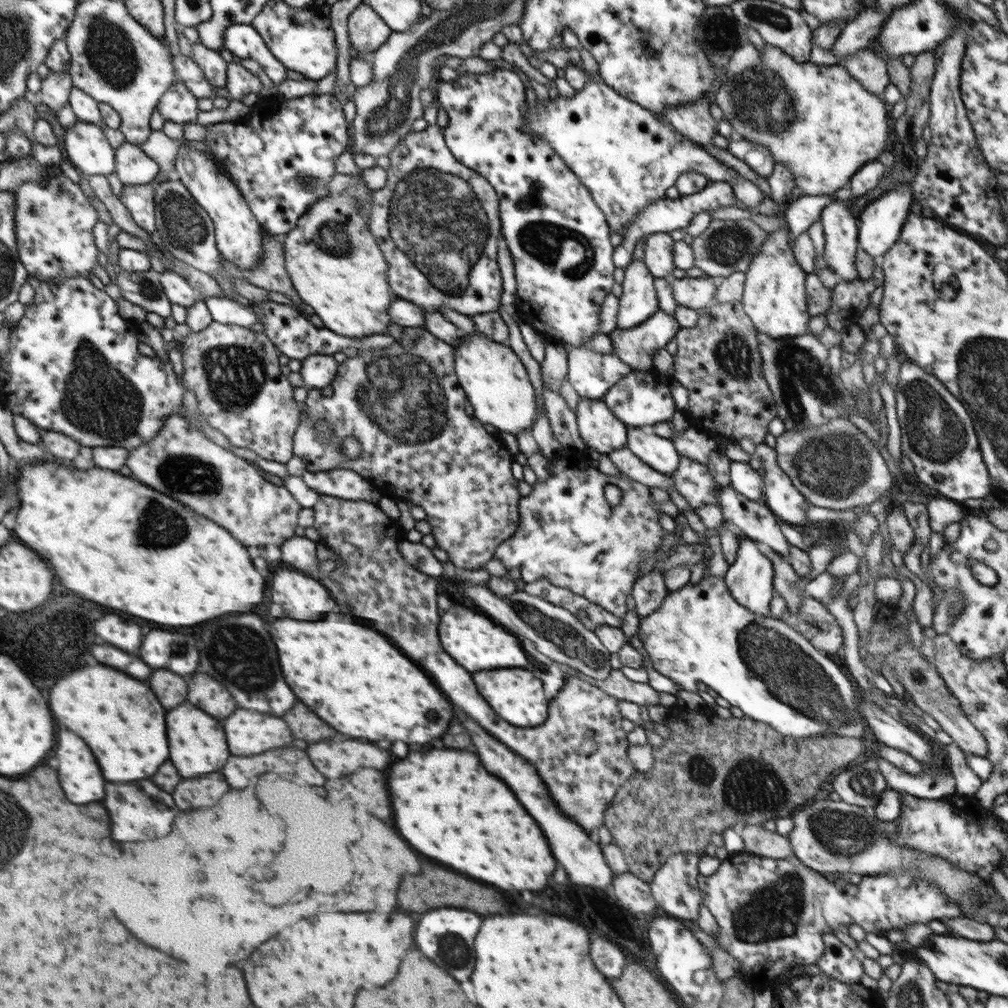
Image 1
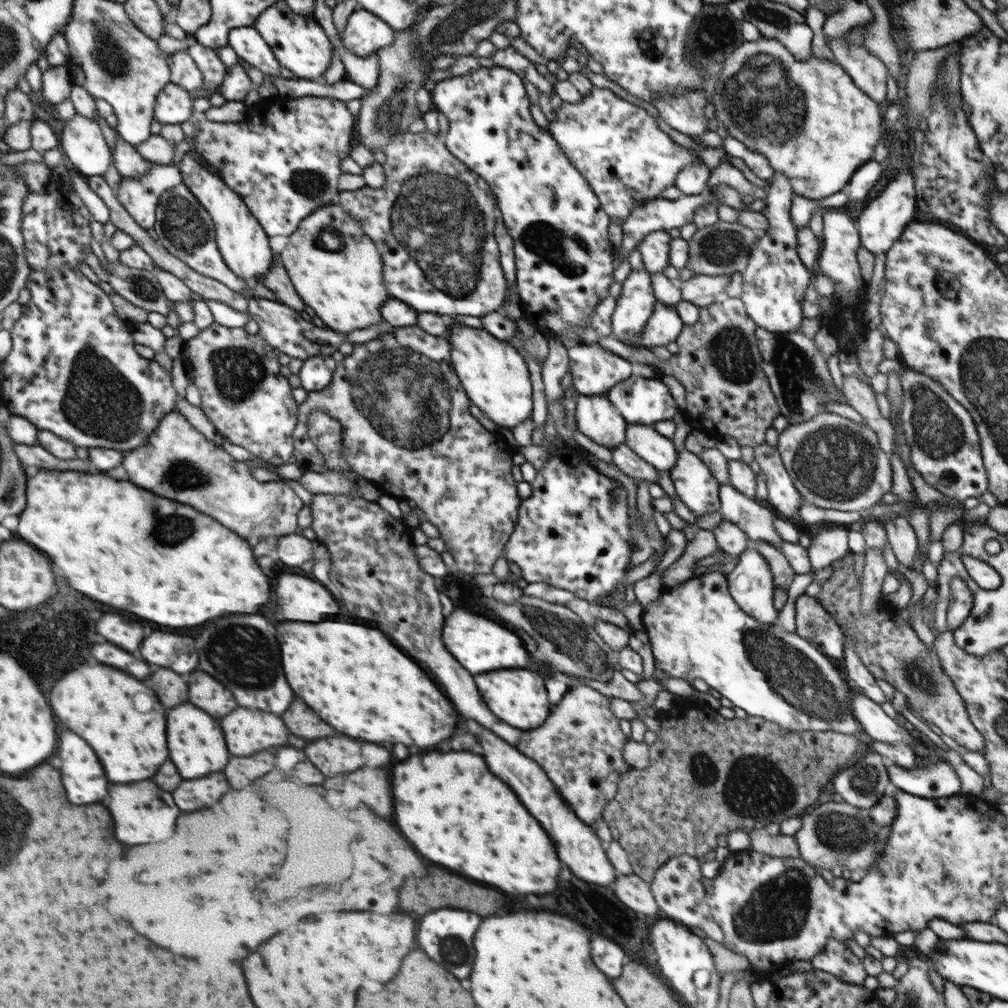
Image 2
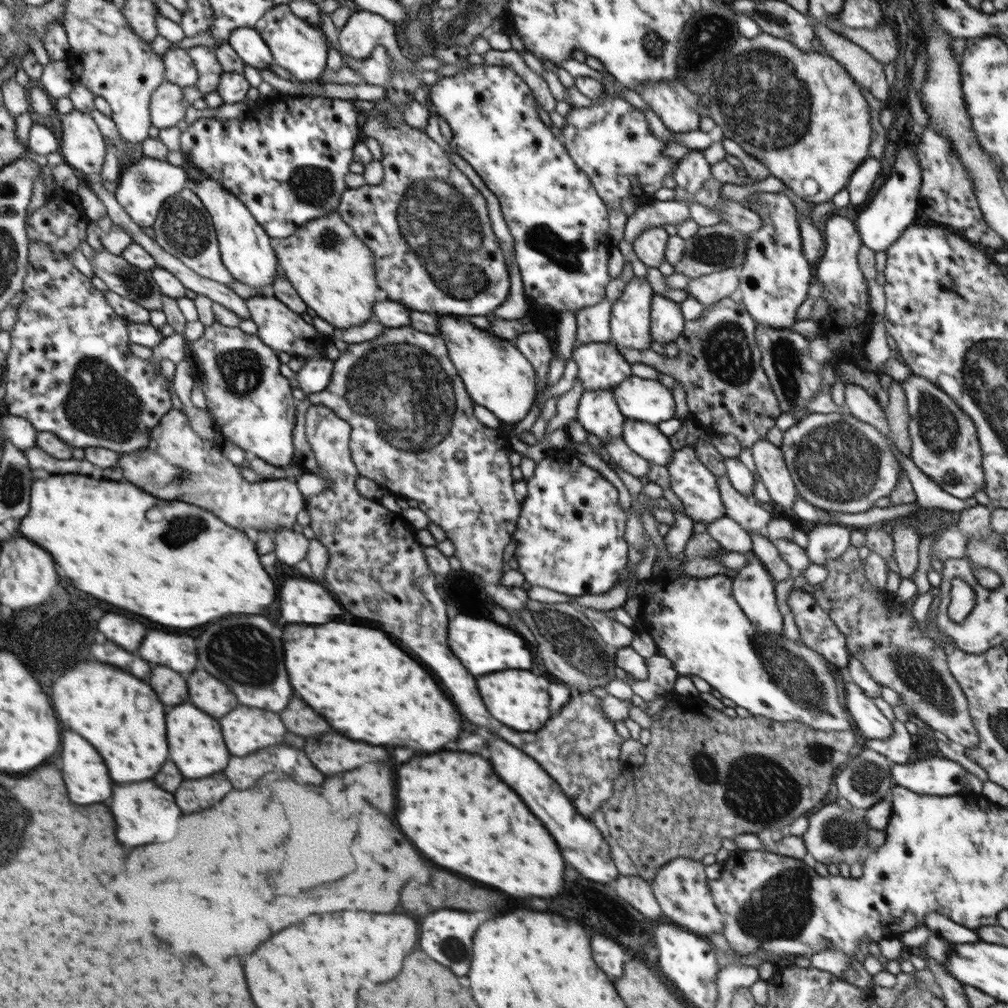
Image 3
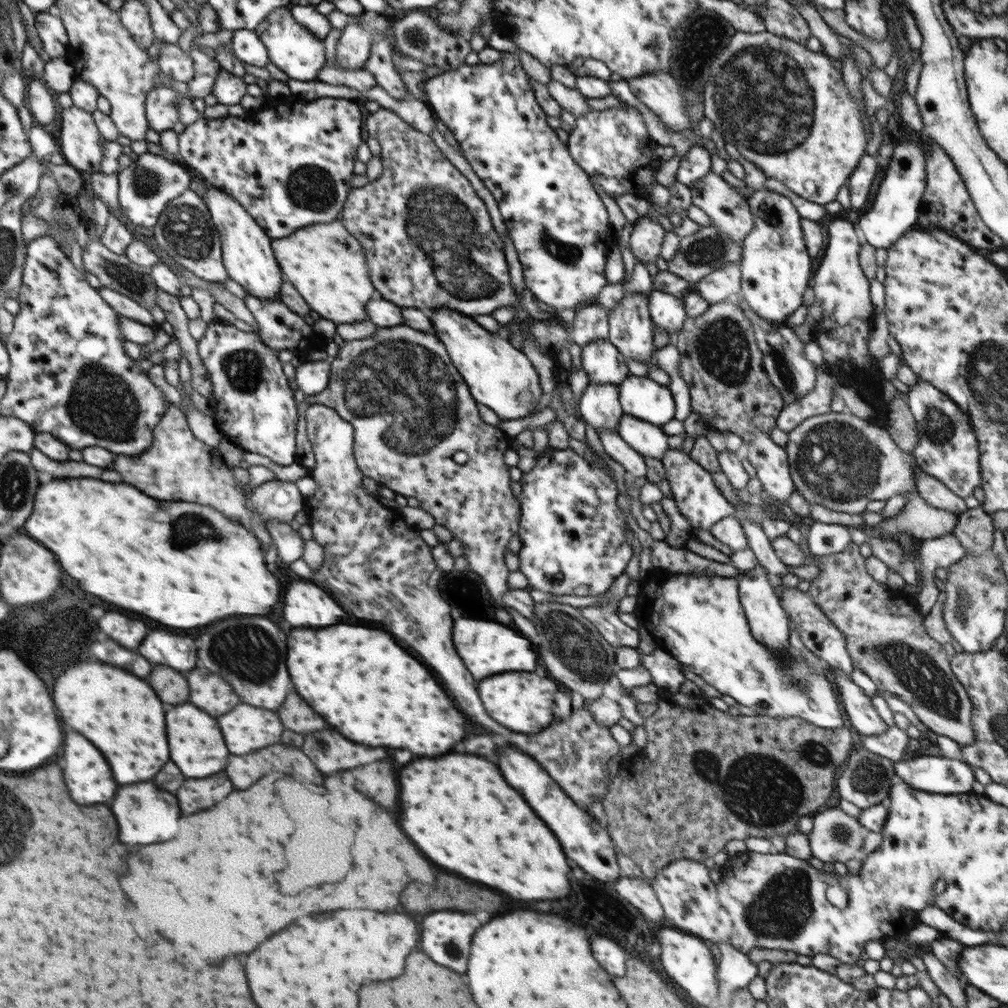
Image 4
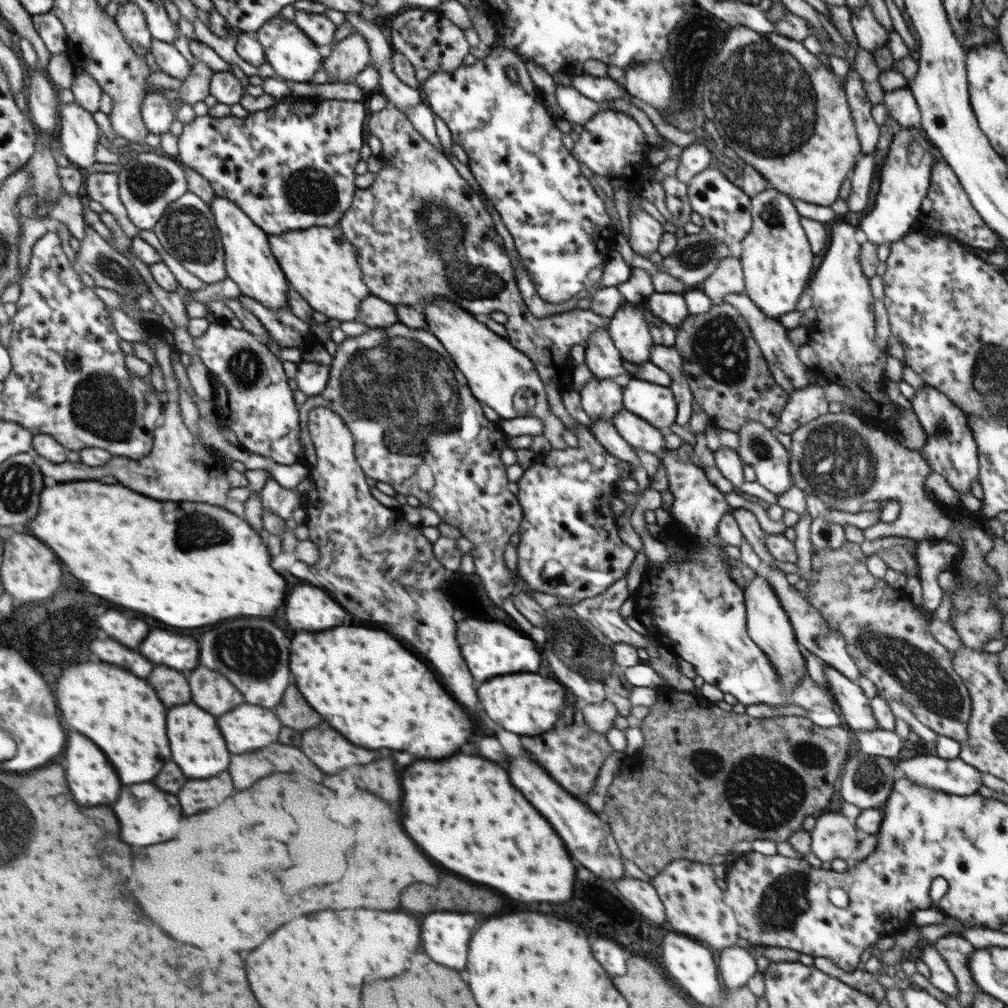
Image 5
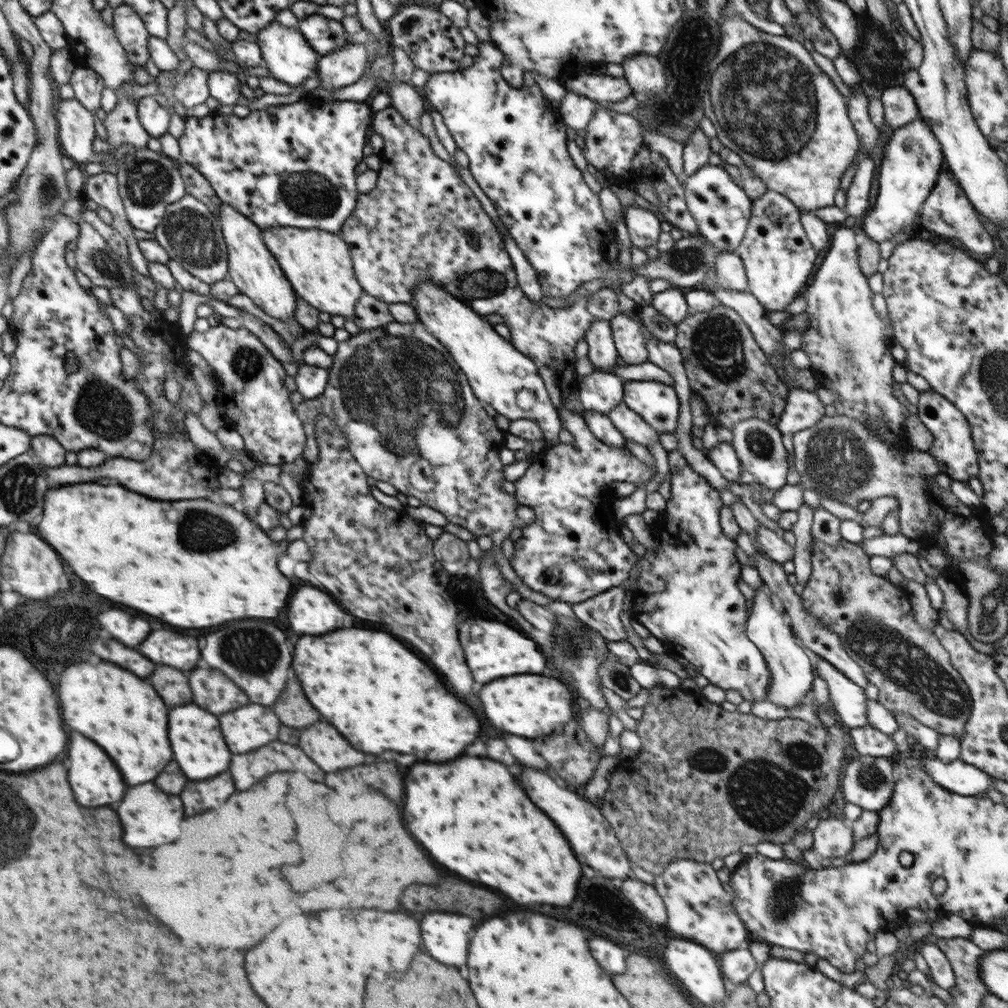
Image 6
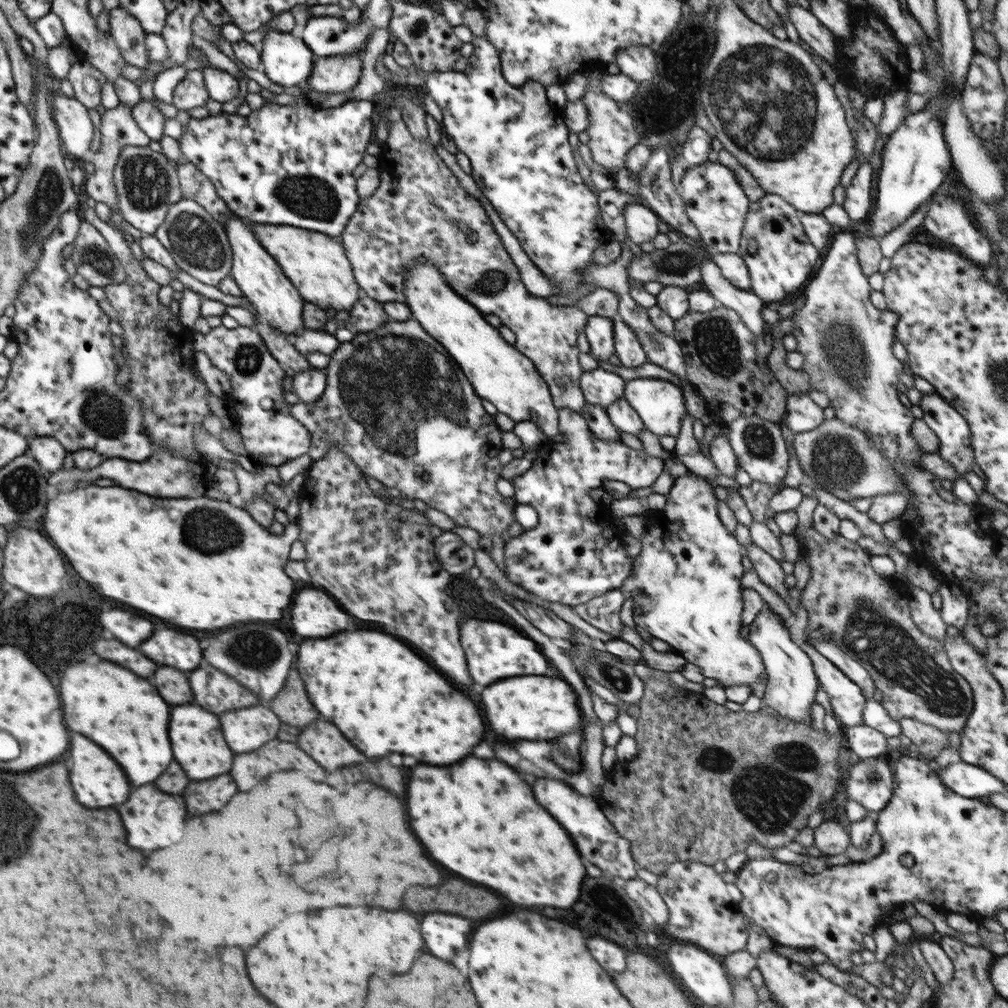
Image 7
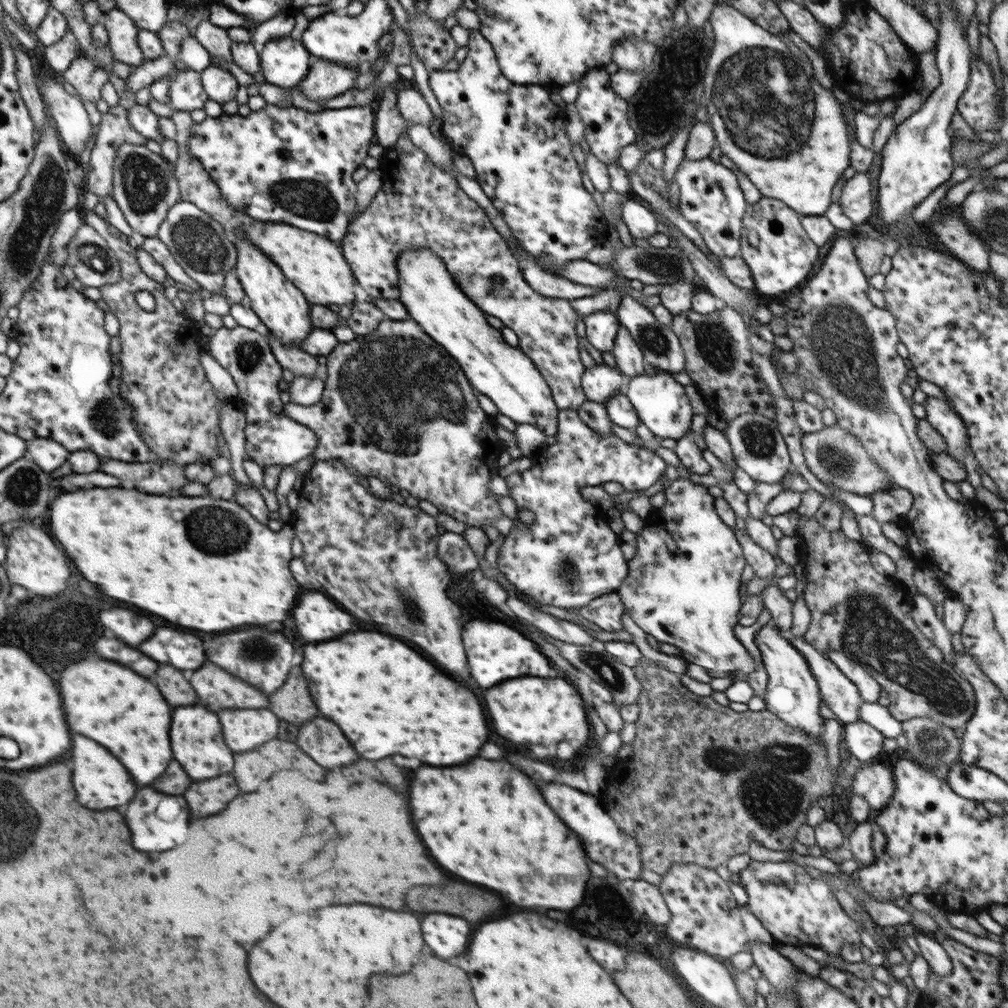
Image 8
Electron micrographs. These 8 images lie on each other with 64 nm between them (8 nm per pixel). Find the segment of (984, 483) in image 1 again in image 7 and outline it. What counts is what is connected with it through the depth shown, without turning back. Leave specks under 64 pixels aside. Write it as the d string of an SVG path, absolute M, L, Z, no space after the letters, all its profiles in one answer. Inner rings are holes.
M936 392L923 394L919 407L924 412L922 420L931 428L932 434L935 434L940 439L938 454L945 461L950 462L952 468L958 472L958 478L964 478L967 472L973 471L986 483L984 472L980 469L980 465L975 462L971 444L971 432L964 417Z

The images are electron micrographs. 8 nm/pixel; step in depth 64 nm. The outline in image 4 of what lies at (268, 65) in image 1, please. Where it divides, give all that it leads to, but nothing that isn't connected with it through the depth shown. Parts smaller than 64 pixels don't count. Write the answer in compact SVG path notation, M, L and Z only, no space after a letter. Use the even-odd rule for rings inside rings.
M244 29L234 31L231 44L235 56L251 70L264 69L270 62L267 47L255 31Z

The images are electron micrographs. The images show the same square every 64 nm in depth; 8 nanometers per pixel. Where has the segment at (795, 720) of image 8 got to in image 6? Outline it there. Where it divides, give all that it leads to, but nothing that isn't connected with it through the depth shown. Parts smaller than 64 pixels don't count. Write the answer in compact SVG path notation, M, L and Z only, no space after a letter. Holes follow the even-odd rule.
M763 584L754 588L755 603L750 610L745 632L748 638L760 649L765 658L771 676L771 687L767 692L767 700L786 708L794 708L803 703L804 697L812 690L815 668L804 649L796 644L793 629L784 624L784 613L777 599Z

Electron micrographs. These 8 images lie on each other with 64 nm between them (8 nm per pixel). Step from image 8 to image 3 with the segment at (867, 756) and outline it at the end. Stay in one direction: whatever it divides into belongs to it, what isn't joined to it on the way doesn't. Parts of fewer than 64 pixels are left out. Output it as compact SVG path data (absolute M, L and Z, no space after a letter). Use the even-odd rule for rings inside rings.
M895 719L892 736L884 740L867 739L866 746L885 756L892 764L906 764L910 762L912 736L904 727L904 723Z

